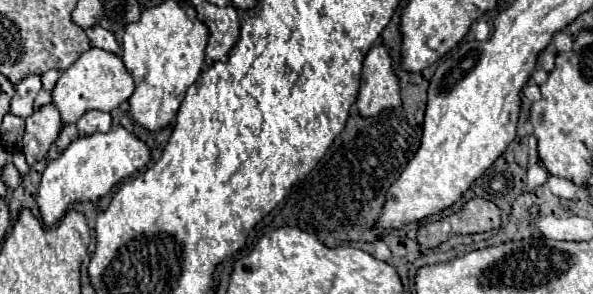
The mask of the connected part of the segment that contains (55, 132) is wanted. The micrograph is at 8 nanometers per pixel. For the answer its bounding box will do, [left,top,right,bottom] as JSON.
[23,104,63,166]

